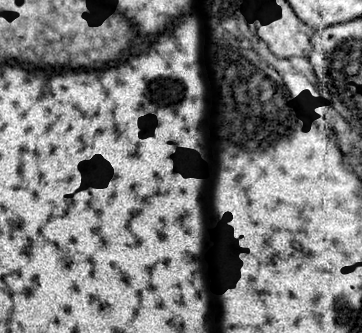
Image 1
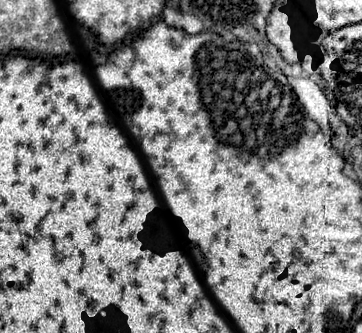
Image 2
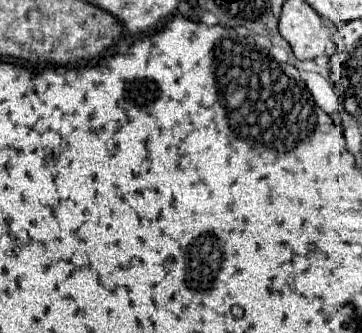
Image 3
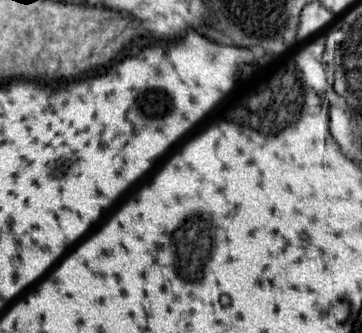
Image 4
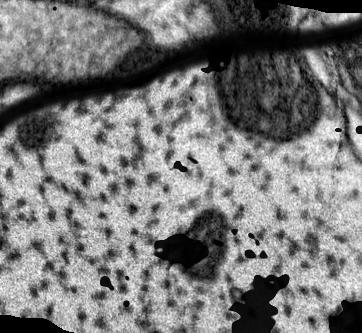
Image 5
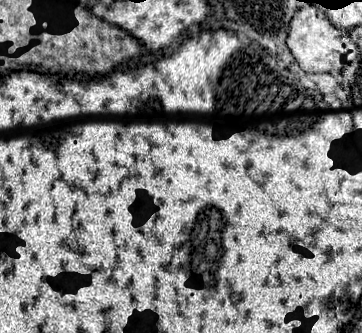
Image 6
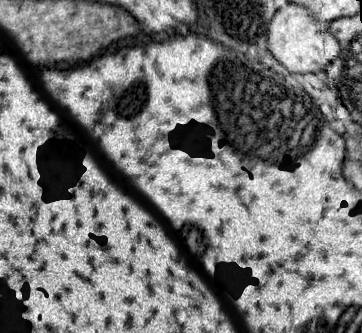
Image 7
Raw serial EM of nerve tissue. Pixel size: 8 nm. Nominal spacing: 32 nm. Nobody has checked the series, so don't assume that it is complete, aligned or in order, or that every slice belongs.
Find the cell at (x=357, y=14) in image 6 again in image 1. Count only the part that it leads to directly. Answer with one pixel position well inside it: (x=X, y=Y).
(x=319, y=0)

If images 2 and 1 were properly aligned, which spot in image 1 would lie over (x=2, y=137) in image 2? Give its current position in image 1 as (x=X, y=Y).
(x=7, y=142)

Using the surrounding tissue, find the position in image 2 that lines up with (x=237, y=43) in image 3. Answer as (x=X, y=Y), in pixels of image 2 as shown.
(x=224, y=50)

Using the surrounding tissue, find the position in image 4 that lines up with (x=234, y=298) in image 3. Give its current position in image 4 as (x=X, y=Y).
(x=222, y=287)

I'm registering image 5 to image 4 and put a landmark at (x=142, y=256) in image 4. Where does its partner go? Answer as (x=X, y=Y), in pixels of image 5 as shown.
(x=149, y=257)

